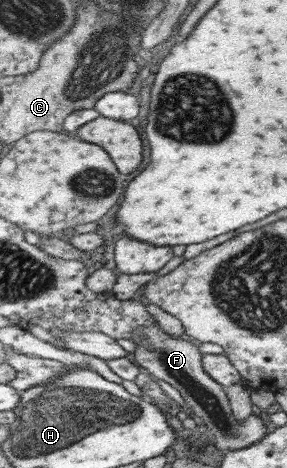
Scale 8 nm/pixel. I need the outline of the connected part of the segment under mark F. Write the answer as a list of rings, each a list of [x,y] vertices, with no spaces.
[[[150,326],[148,330],[138,330],[131,340],[137,344],[131,358],[143,370],[168,382],[179,391],[187,406],[203,421],[203,430],[214,438],[218,449],[232,451],[255,445],[271,431],[271,425],[262,415],[252,415],[246,420],[235,417],[226,388],[202,368],[203,354],[198,350],[197,342],[189,338],[182,340],[182,338],[170,336],[158,326],[154,328]]]

